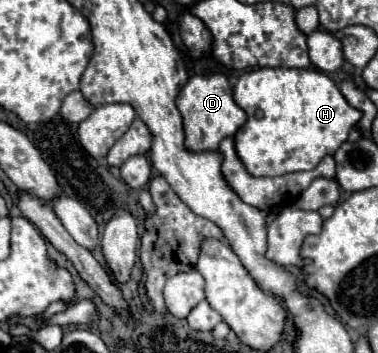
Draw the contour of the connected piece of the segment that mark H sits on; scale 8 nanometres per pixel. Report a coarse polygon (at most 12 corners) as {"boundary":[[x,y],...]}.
{"boundary":[[263,67],[233,89],[255,177],[313,169],[359,123],[321,71]]}

